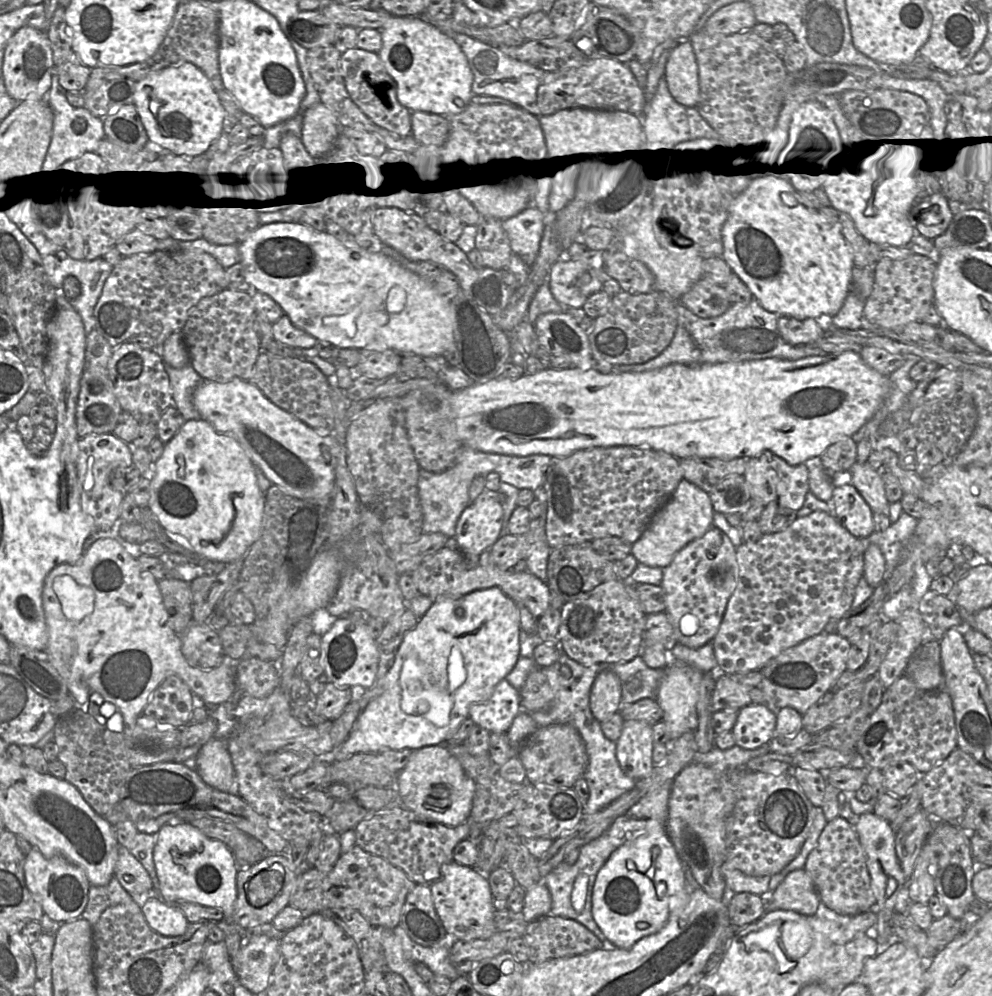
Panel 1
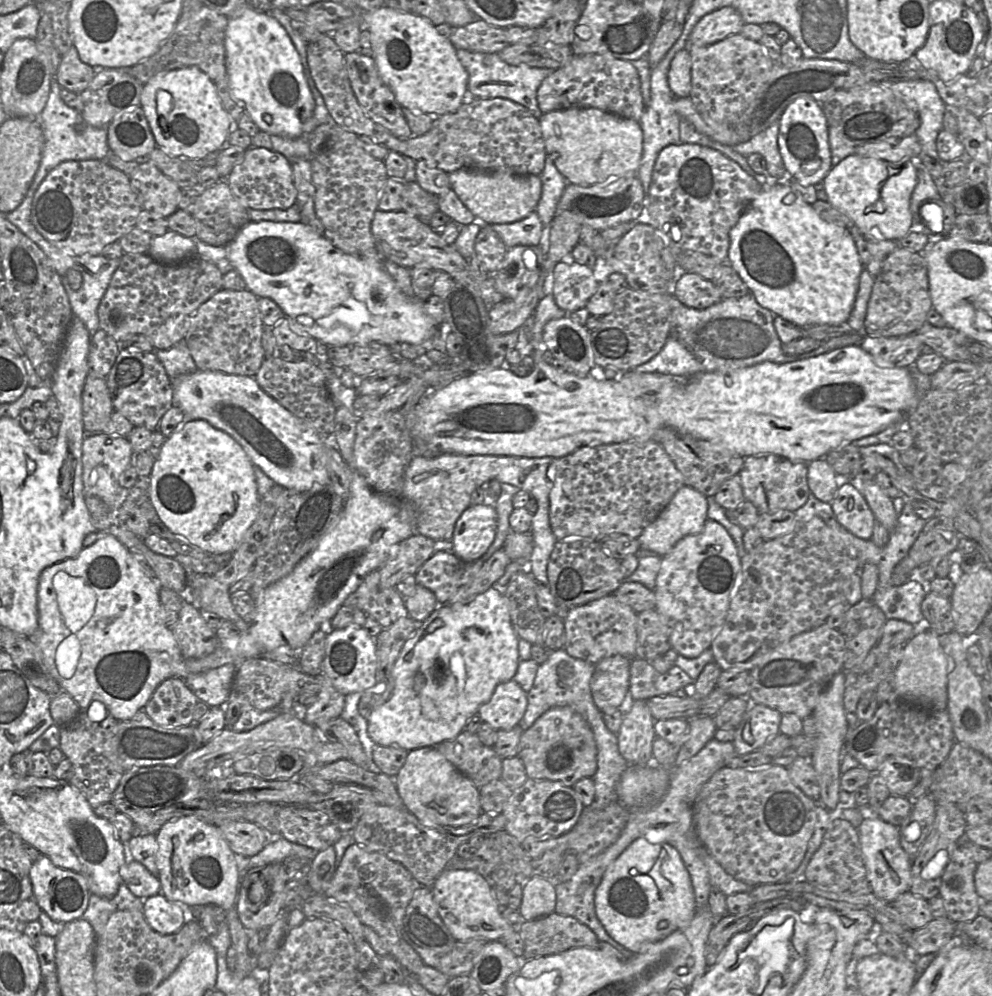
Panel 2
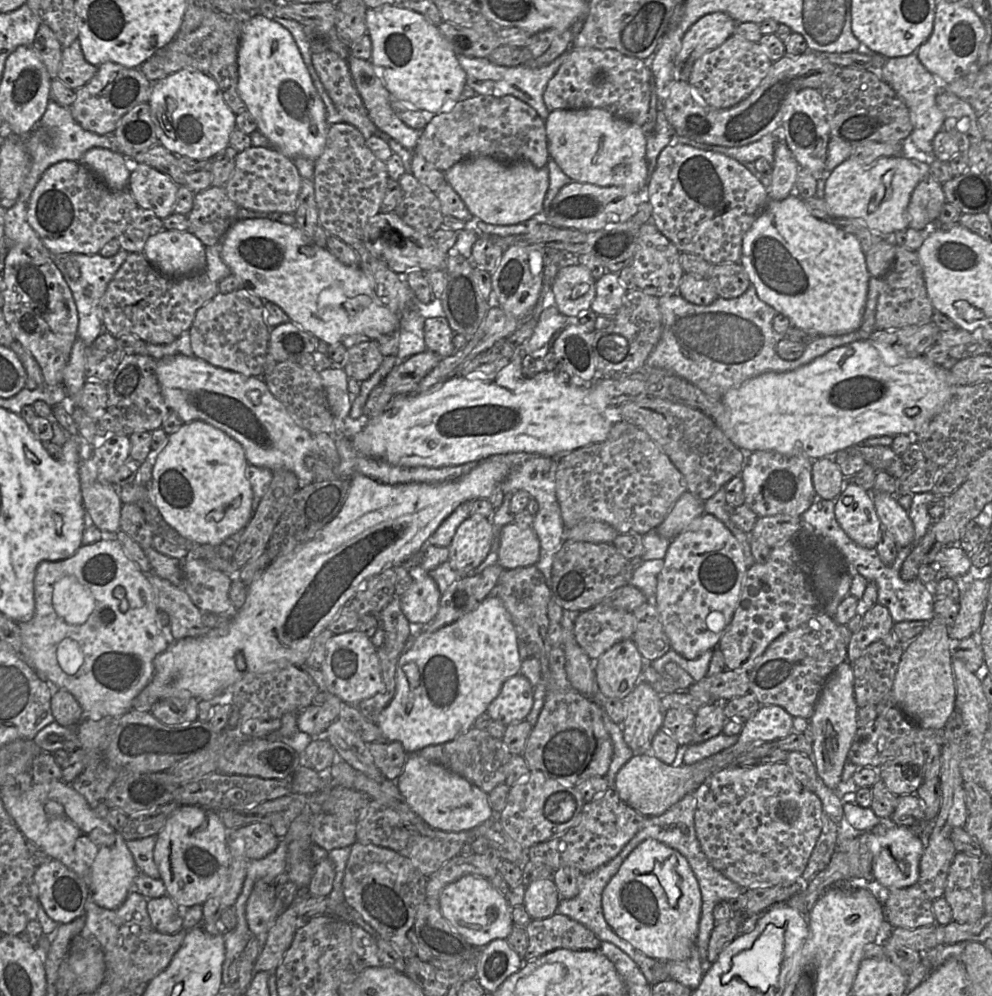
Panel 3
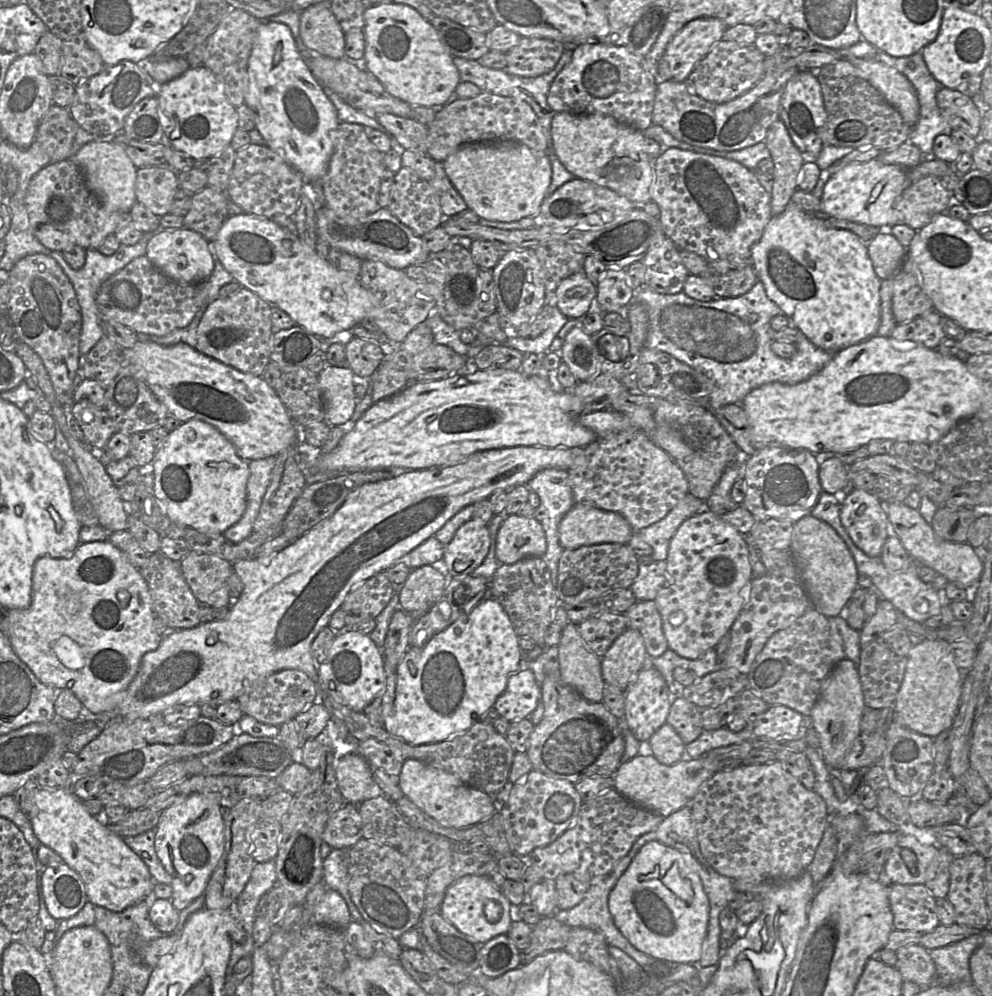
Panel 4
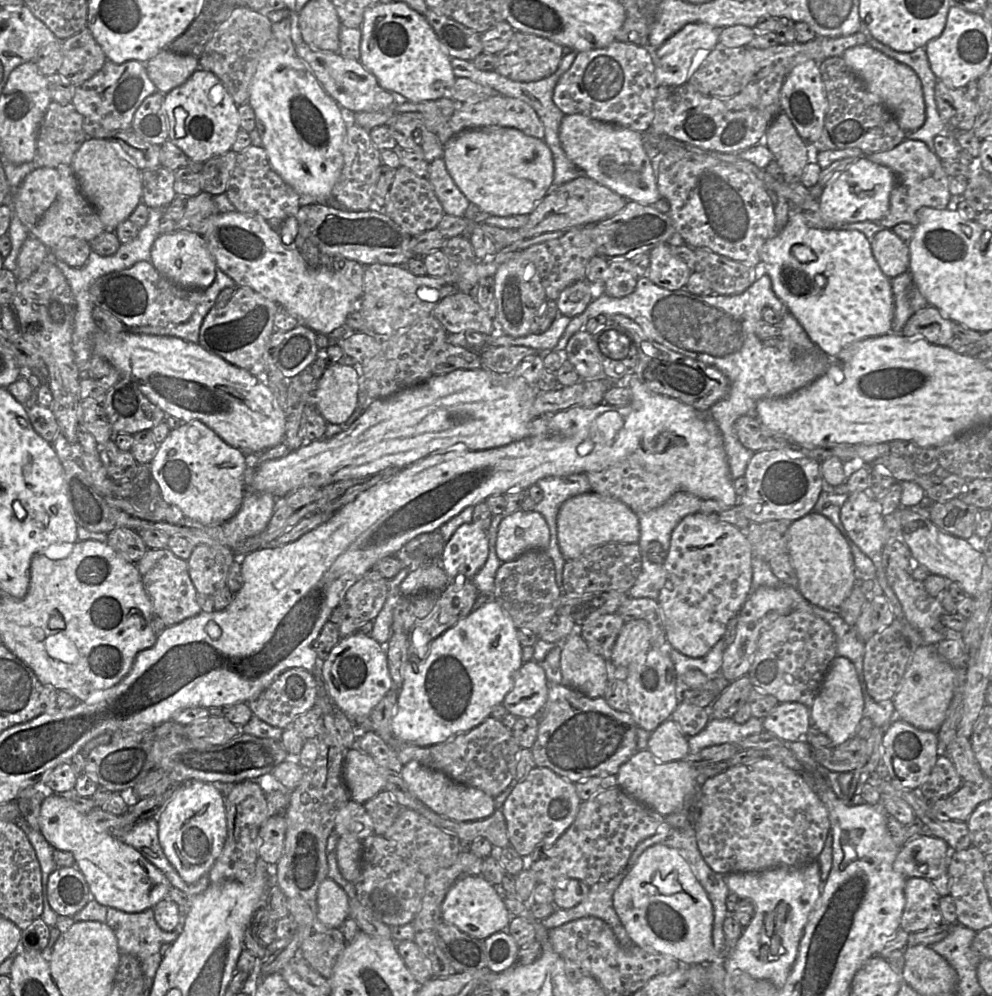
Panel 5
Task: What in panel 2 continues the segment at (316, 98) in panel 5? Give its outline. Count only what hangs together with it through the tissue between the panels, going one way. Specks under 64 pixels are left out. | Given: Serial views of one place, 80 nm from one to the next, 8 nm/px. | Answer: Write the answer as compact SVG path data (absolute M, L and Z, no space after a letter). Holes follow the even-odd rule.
M245 10L240 16L229 18L225 32L225 65L229 80L230 92L235 100L240 102L245 112L252 118L258 128L269 135L279 135L289 138L298 138L303 133L311 133L316 128L316 120L313 117L315 101L307 84L301 58L285 28L266 12Z

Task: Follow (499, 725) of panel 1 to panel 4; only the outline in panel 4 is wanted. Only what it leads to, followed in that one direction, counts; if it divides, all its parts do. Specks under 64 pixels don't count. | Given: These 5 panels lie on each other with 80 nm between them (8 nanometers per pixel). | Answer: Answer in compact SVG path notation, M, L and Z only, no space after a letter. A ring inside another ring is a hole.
M530 669L511 675L505 691L497 698L494 708L509 722L528 718L541 700L541 686Z

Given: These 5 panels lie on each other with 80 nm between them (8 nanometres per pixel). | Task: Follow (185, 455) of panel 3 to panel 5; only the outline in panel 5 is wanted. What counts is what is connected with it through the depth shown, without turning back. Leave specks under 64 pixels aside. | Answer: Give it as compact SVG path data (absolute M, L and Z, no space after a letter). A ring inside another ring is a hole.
M199 420L186 422L176 429L169 431L165 440L158 445L154 458L149 464L151 474L159 486L162 498L171 506L175 506L181 510L184 516L201 522L206 525L222 525L224 522L232 518L240 509L243 498L245 496L245 473L248 467L247 455L242 451L232 447L226 443L217 433L210 429L207 425Z

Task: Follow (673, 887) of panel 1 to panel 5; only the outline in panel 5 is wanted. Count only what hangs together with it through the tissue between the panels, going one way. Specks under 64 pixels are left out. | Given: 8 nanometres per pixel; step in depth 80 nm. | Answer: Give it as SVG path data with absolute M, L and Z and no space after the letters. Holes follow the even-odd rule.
M655 844L638 858L613 894L613 907L632 943L645 950L672 956L682 964L702 964L722 960L713 946L714 910L706 891L688 862L674 848Z

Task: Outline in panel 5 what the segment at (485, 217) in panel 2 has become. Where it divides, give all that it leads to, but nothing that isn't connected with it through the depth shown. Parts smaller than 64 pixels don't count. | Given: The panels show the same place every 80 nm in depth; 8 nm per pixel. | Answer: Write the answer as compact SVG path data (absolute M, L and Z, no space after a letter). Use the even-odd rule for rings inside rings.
M501 126L464 130L444 145L447 171L470 203L492 216L529 215L553 187L554 161L543 139Z

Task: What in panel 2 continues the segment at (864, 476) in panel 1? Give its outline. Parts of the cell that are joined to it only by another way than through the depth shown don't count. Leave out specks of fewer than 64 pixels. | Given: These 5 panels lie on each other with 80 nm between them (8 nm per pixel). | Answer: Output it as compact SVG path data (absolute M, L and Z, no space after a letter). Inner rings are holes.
M859 474L848 477L847 480L863 495L875 519L889 532L892 531L898 519L892 499L883 492L875 480L862 480Z

